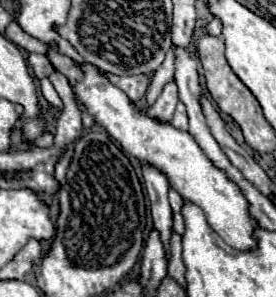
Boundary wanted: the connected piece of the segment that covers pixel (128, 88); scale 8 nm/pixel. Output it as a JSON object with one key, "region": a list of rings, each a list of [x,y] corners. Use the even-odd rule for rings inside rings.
{"region":[[[107,75],[107,77],[109,77],[109,81],[111,81],[113,85],[117,85],[119,89],[123,89],[133,103],[137,103],[139,99],[143,99],[143,95],[145,95],[145,91],[147,91],[147,85],[149,85],[149,81],[151,81],[147,75],[133,75],[133,77]]]}

